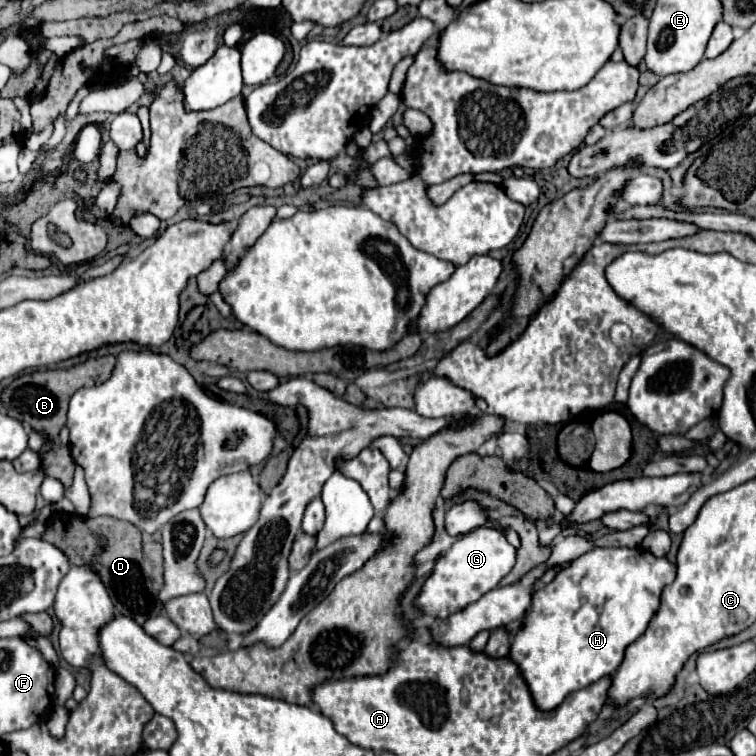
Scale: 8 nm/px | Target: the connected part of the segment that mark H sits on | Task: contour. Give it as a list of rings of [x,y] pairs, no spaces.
[[[593,548],[593,550],[585,552],[583,556],[579,556],[577,560],[573,560],[571,566],[563,568],[563,570],[555,576],[555,580],[553,580],[551,584],[547,584],[545,588],[537,590],[537,594],[533,594],[533,606],[525,612],[525,616],[523,616],[523,626],[521,626],[521,630],[517,630],[517,634],[513,634],[511,648],[509,648],[509,658],[519,666],[519,672],[521,672],[521,676],[523,676],[527,688],[531,690],[531,696],[533,696],[535,706],[537,706],[539,710],[543,710],[543,712],[555,710],[555,708],[565,700],[567,694],[571,694],[571,692],[575,692],[575,690],[581,690],[581,688],[585,688],[585,686],[589,686],[589,684],[593,684],[593,682],[597,682],[597,680],[601,680],[601,678],[613,674],[613,672],[619,668],[619,664],[623,662],[625,648],[627,648],[629,644],[633,644],[633,642],[645,632],[647,624],[651,622],[651,618],[655,616],[655,612],[657,612],[657,608],[659,608],[659,598],[661,598],[663,588],[665,588],[667,584],[671,584],[673,580],[675,580],[675,566],[673,566],[667,558],[657,558],[657,556],[653,556],[649,550],[639,550],[639,548],[633,548],[633,550],[631,550],[631,548]]]

